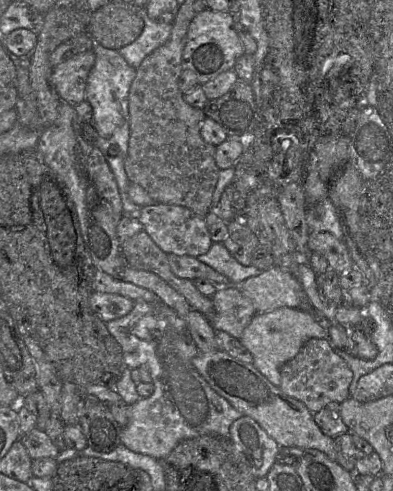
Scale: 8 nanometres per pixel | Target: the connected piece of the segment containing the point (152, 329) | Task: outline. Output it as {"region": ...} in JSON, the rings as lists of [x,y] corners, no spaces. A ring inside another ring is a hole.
{"region":[[[160,299],[154,304],[143,301],[134,302],[134,308],[128,315],[109,321],[106,326],[122,348],[125,367],[127,369],[148,369],[154,390],[150,396],[141,397],[137,402],[129,405],[129,421],[121,428],[121,445],[137,453],[164,459],[183,440],[203,435],[230,437],[231,424],[244,414],[218,394],[193,366],[192,360],[200,352],[185,319]]]}

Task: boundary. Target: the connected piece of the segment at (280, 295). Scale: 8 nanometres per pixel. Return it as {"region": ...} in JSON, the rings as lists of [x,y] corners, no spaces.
{"region":[[[278,266],[245,280],[240,289],[249,298],[257,313],[279,308],[302,309],[304,292],[293,274]]]}

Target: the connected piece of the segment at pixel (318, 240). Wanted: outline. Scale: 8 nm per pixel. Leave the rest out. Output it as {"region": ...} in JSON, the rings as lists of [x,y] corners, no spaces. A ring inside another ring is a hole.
{"region":[[[310,232],[307,246],[309,251],[323,256],[329,264],[329,270],[339,276],[355,268],[345,242],[329,233]]]}

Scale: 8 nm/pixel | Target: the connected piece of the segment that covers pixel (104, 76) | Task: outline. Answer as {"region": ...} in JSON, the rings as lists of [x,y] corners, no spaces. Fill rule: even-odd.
{"region":[[[94,45],[95,63],[86,86],[86,101],[93,108],[92,122],[97,131],[95,146],[102,152],[113,172],[121,197],[123,216],[138,219],[143,207],[133,203],[128,194],[129,179],[125,172],[130,137],[129,90],[136,76],[136,69],[113,49]]]}

